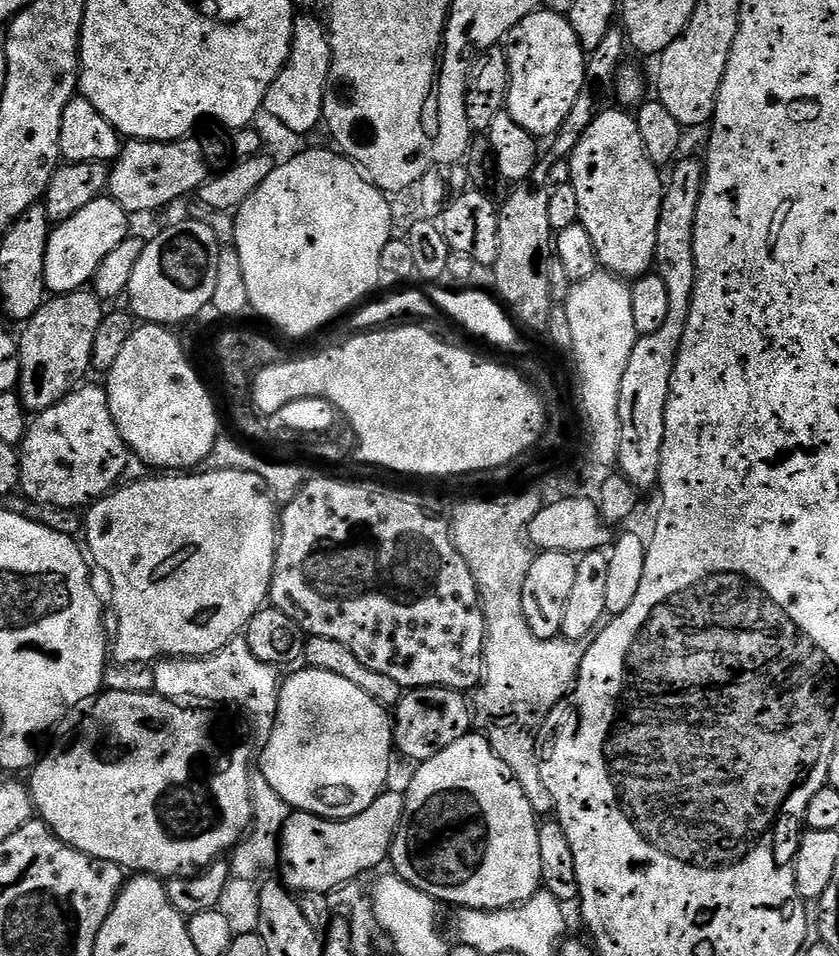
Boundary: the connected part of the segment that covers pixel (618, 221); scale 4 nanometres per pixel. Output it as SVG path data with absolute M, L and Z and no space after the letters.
M619 107L612 108L609 112L600 112L588 125L584 128L584 133L577 140L576 145L572 148L572 156L570 155L570 163L572 165L571 186L574 194L578 194L578 212L580 214L579 223L586 230L586 234L590 234L590 240L594 242L594 250L598 254L598 262L601 269L612 273L614 276L621 278L639 278L653 267L656 259L656 235L658 234L658 218L660 217L660 207L662 206L662 198L664 197L665 181L660 180L661 169L646 154L646 146L642 142L642 134L638 130L638 122L635 115L631 111L621 110Z

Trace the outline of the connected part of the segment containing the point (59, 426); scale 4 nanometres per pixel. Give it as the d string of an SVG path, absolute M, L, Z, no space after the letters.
M87 384L39 413L28 425L28 433L18 448L19 491L25 492L31 503L80 510L107 496L121 483L120 475L130 461L130 449L122 434L118 434L118 426L114 426L107 391Z

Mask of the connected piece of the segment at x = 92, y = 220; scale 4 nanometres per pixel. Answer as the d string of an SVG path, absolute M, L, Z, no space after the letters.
M111 195L99 196L90 206L82 206L78 214L69 220L59 221L53 227L48 245L46 246L46 270L44 271L44 287L49 293L79 292L85 286L91 285L96 277L98 266L110 250L122 246L124 240L129 239L129 213L125 212Z

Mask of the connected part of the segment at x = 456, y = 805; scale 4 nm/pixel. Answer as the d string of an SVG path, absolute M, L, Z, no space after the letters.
M469 734L458 738L450 746L446 746L438 754L434 754L430 759L423 761L420 768L412 776L412 781L408 784L408 792L403 793L404 813L400 819L400 825L396 831L396 837L392 840L392 850L390 853L390 864L393 864L395 875L400 876L410 886L430 894L441 905L460 904L461 909L481 908L487 912L496 912L499 908L512 908L516 904L524 904L535 892L541 891L542 885L542 863L541 851L539 850L539 830L538 815L531 808L530 801L523 793L523 788L517 780L512 768L490 746L490 742L482 734Z

